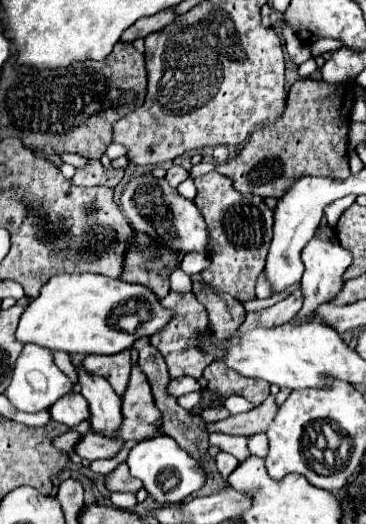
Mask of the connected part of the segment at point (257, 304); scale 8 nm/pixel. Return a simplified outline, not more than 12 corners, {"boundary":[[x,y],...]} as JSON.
{"boundary":[[301,283],[288,287],[279,295],[243,303],[246,312],[259,311],[290,295]]}

